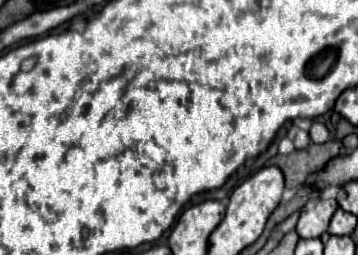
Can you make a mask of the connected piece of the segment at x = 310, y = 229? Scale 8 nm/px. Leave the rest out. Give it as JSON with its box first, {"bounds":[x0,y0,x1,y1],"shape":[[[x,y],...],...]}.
{"bounds":[296,200,338,238],"shape":[[[316,200],[312,202],[298,220],[296,232],[300,238],[318,238],[328,230],[328,224],[338,208],[336,200]]]}

